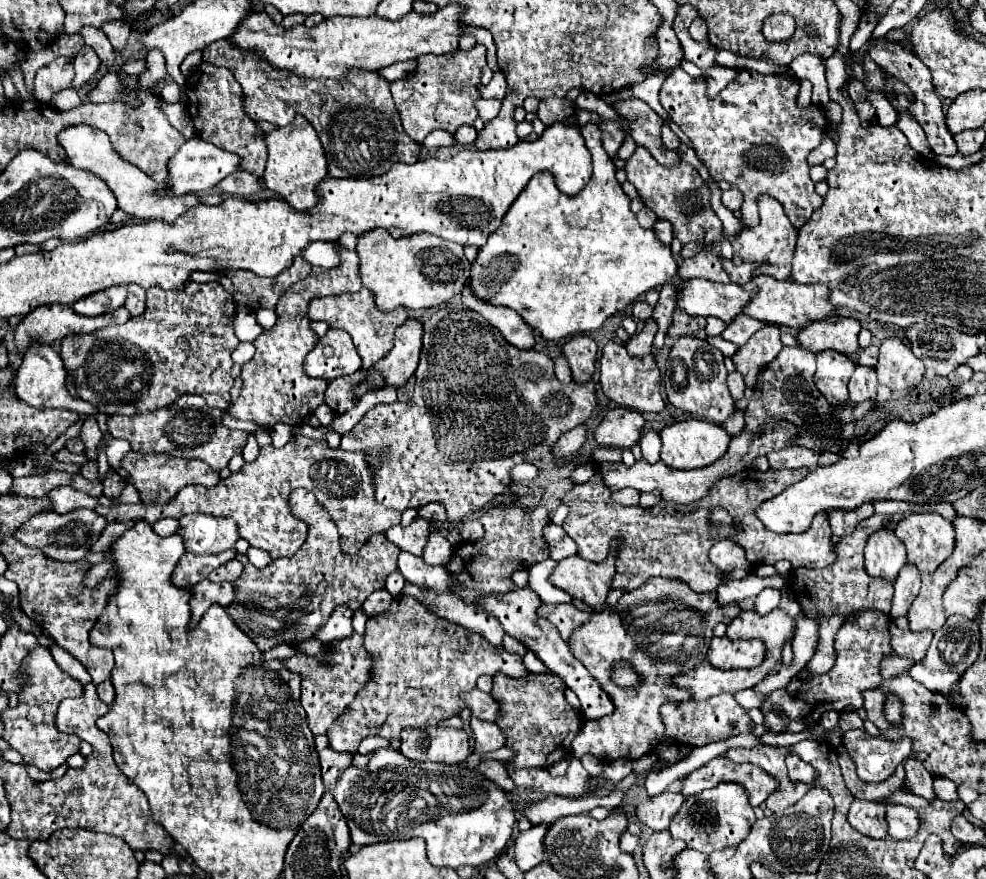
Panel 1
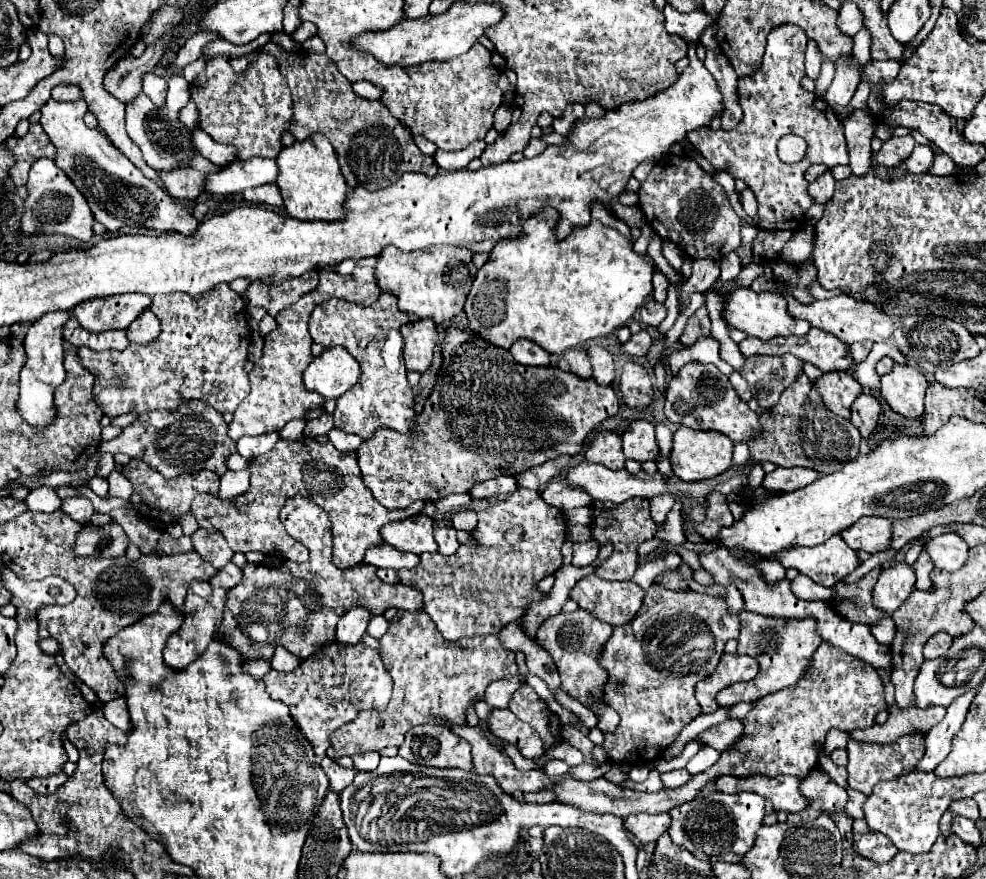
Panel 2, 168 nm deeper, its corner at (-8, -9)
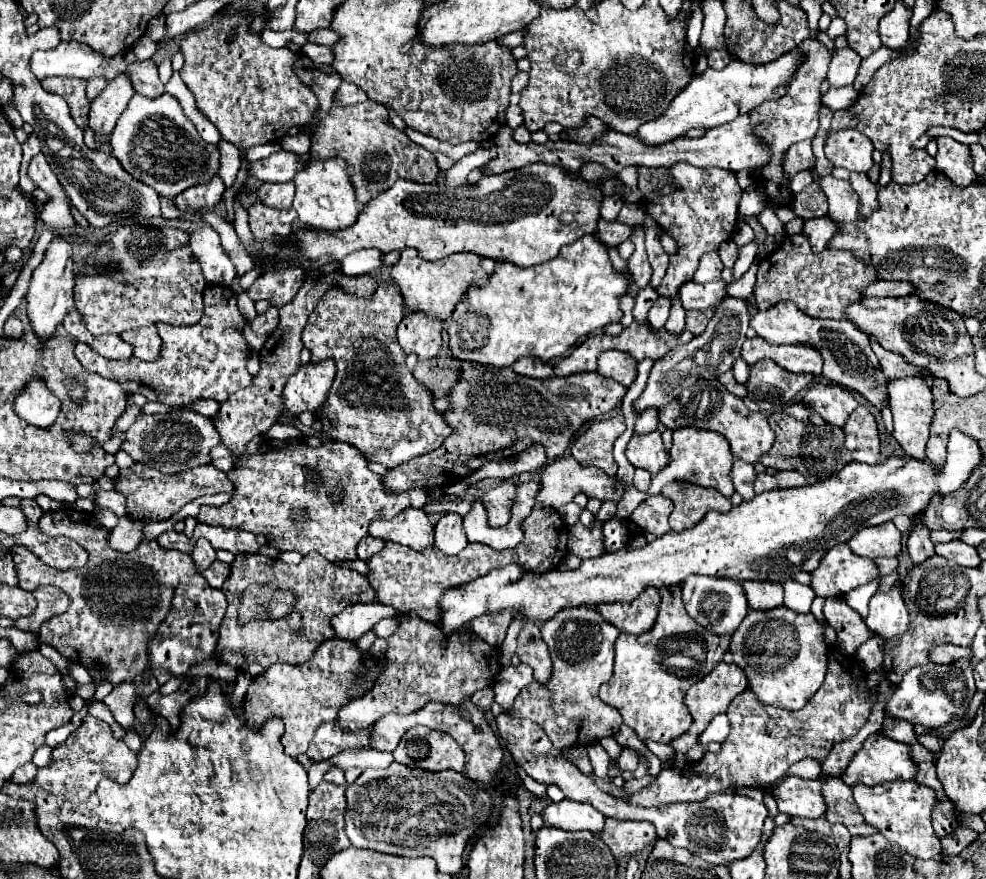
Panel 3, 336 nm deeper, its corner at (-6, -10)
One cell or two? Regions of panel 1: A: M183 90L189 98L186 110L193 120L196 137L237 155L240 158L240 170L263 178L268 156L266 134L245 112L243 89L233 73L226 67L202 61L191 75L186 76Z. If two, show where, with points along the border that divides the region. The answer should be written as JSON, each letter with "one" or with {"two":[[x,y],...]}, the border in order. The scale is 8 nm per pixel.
{"A":"one"}

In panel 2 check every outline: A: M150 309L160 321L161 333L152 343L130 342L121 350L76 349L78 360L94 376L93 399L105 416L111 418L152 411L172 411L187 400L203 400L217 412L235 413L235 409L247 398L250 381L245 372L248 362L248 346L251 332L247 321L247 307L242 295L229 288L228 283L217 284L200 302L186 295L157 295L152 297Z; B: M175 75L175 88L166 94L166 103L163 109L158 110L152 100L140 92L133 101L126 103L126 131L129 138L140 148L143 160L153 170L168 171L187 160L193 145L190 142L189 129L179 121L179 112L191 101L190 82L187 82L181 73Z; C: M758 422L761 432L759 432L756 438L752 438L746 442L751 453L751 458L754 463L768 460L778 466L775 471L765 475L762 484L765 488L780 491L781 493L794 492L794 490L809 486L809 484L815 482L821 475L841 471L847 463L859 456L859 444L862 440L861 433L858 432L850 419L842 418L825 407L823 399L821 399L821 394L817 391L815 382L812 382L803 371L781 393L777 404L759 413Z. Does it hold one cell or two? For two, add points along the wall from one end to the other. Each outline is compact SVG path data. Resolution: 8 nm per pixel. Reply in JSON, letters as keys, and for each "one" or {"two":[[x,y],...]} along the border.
{"A":"one","B":"one","C":{"two":[[778,467],[799,465],[810,467],[822,474]]}}

